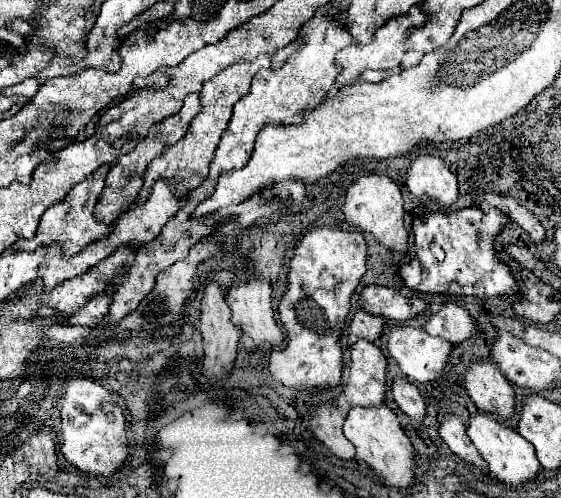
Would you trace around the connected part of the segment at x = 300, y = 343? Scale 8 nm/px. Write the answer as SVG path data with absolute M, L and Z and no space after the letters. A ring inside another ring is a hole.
M316 227L308 231L296 245L290 259L288 287L278 307L280 321L288 335L288 345L270 353L270 373L276 381L292 389L314 389L314 387L336 387L342 377L342 349L340 349L340 327L344 325L350 311L350 297L358 287L366 271L366 243L360 231L342 231L334 227Z

